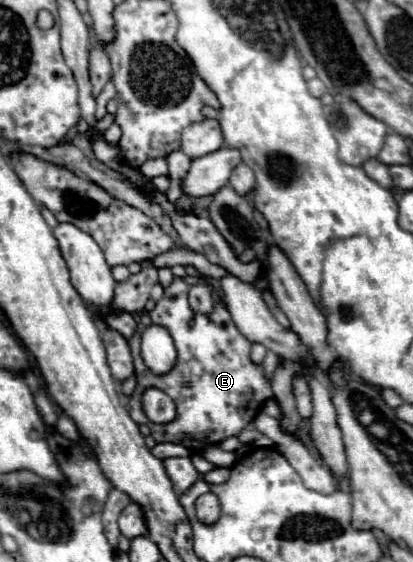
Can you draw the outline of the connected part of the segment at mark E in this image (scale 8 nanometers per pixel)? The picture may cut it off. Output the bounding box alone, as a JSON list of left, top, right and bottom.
[128,275,274,453]

